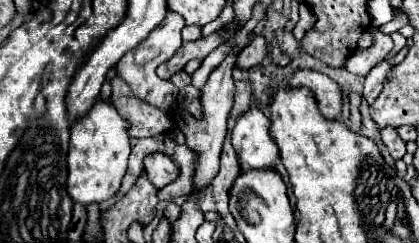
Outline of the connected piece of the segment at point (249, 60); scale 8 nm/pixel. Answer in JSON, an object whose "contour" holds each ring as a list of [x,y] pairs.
{"contour":[[[256,36],[250,46],[246,46],[238,55],[237,65],[240,69],[247,69],[250,66],[258,66],[268,50],[268,42],[262,36]]]}

